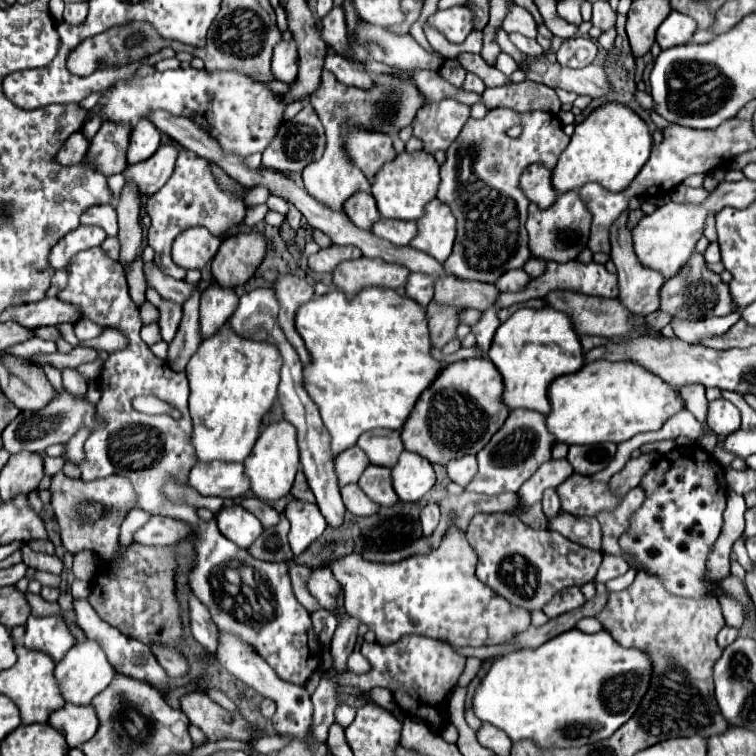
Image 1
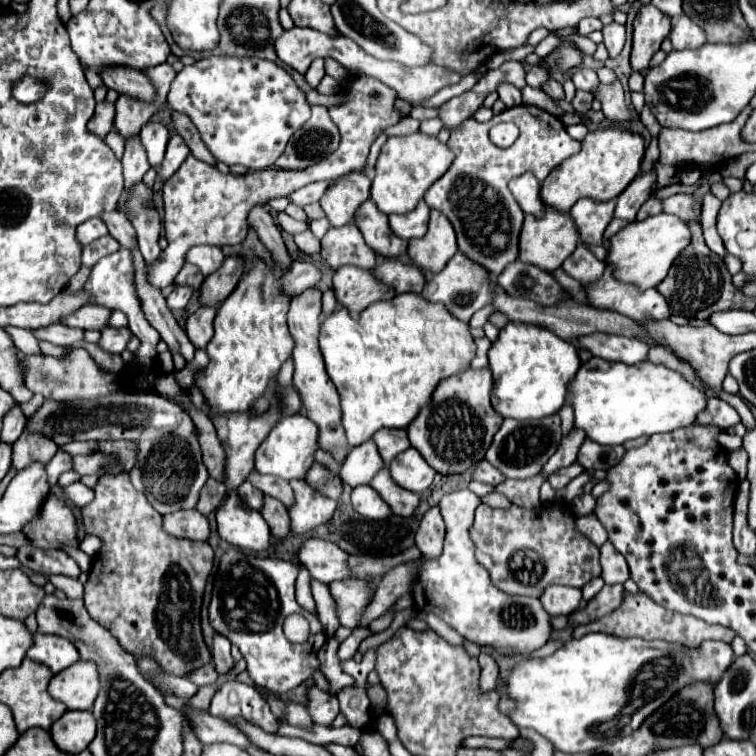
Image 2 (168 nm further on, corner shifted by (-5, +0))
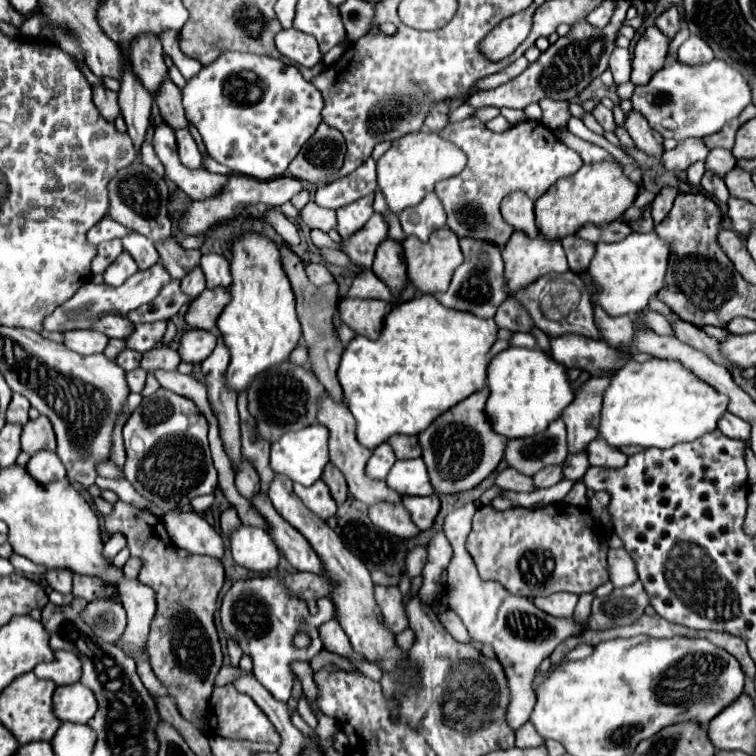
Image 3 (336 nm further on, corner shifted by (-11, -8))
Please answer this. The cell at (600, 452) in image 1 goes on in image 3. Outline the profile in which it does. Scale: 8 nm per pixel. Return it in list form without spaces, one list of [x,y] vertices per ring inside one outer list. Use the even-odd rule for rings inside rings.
[[[596,437],[588,445],[588,457],[590,457],[590,465],[596,465],[596,467],[624,467],[628,459],[620,449],[608,445],[600,437]]]

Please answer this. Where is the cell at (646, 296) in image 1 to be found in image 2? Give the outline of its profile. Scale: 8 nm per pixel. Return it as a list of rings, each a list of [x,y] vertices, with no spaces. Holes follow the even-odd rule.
[[[652,171],[652,173],[646,173],[646,175],[638,175],[638,177],[624,189],[624,193],[618,195],[614,217],[616,217],[616,219],[624,219],[624,221],[628,221],[628,223],[634,223],[638,209],[640,209],[642,203],[650,197],[650,185],[654,183],[654,179],[656,179],[654,171]]]

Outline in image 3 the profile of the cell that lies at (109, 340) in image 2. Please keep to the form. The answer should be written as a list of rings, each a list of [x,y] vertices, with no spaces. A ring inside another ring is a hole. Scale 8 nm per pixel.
[[[154,321],[154,323],[138,323],[136,331],[126,339],[130,349],[136,351],[150,351],[158,345],[158,341],[164,337],[168,327],[168,321]]]

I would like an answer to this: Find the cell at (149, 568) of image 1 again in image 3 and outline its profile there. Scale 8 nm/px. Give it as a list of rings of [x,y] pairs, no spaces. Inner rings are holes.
[[[118,501],[114,511],[106,515],[104,521],[110,535],[120,531],[126,537],[132,557],[140,557],[144,563],[138,579],[156,589],[158,595],[158,609],[146,645],[152,671],[166,687],[168,695],[176,701],[182,717],[198,727],[198,731],[208,735],[208,699],[214,687],[214,677],[222,667],[214,613],[216,599],[224,583],[224,567],[218,559],[204,555],[188,555],[184,559],[178,557],[164,523],[146,509]]]

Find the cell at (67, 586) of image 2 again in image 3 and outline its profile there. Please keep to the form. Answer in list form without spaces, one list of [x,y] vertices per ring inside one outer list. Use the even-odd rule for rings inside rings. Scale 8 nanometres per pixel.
[[[50,569],[48,573],[44,573],[44,579],[48,581],[48,585],[54,591],[72,593],[72,571],[68,571],[68,569]]]

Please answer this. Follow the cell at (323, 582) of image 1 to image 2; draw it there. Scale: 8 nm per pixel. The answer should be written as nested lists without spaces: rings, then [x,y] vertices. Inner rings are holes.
[[[358,579],[332,581],[328,587],[336,603],[340,625],[354,629],[354,623],[358,623],[358,615],[362,615],[362,607],[366,607],[366,601],[370,601],[372,587],[366,587],[366,583]]]

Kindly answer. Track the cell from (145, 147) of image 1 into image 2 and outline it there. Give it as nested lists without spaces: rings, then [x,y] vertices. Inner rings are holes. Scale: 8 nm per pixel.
[[[146,123],[140,131],[140,141],[146,149],[146,155],[148,155],[148,163],[154,167],[162,161],[164,157],[164,151],[166,151],[166,143],[168,143],[168,129],[162,125],[162,123]]]

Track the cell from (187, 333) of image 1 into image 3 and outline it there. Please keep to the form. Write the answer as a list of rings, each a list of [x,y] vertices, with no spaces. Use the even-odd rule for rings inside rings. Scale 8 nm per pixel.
[[[172,237],[156,243],[156,251],[160,253],[160,261],[164,269],[174,277],[174,279],[184,279],[184,275],[200,263],[200,251],[186,251],[182,249]]]

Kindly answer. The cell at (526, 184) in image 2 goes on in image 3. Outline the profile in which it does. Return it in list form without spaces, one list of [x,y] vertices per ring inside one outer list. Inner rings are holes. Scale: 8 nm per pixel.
[[[510,193],[500,203],[500,213],[508,225],[516,231],[524,231],[530,239],[538,235],[538,227],[534,221],[534,201],[524,193]]]

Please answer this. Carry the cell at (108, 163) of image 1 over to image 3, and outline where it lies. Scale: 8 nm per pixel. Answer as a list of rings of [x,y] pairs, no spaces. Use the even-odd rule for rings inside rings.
[[[140,35],[130,47],[132,71],[142,81],[142,85],[156,95],[160,83],[168,77],[168,67],[164,63],[164,51],[156,35]]]

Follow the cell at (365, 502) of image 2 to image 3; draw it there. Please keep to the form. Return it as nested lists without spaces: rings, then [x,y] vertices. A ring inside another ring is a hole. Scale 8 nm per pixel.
[[[388,503],[372,505],[368,515],[374,525],[400,539],[412,539],[420,533],[420,529],[412,523],[412,517],[404,505],[388,505]]]

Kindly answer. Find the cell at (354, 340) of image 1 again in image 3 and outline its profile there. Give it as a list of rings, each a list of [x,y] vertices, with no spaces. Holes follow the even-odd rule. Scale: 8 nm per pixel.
[[[430,293],[416,295],[414,299],[392,307],[390,315],[384,321],[382,337],[378,341],[364,341],[364,337],[356,335],[342,353],[338,379],[342,381],[344,399],[356,419],[358,441],[368,449],[374,449],[388,437],[398,433],[418,435],[438,415],[442,415],[468,395],[484,389],[486,355],[490,353],[496,339],[498,339],[498,325],[492,317],[484,319],[468,311],[448,309],[440,305],[436,297]]]

